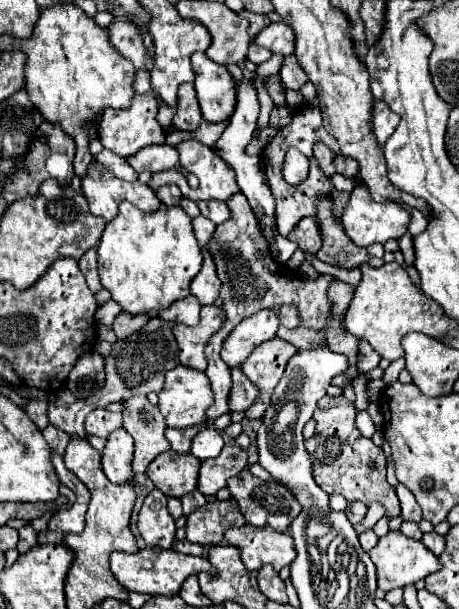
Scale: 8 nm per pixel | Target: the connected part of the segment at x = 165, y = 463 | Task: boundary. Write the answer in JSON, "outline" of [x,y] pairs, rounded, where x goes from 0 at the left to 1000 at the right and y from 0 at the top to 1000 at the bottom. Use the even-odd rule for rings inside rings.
{"outline":[[[377,737],[338,750],[320,770],[320,783],[364,816],[399,816],[429,803],[438,757],[416,744],[390,747]]]}

